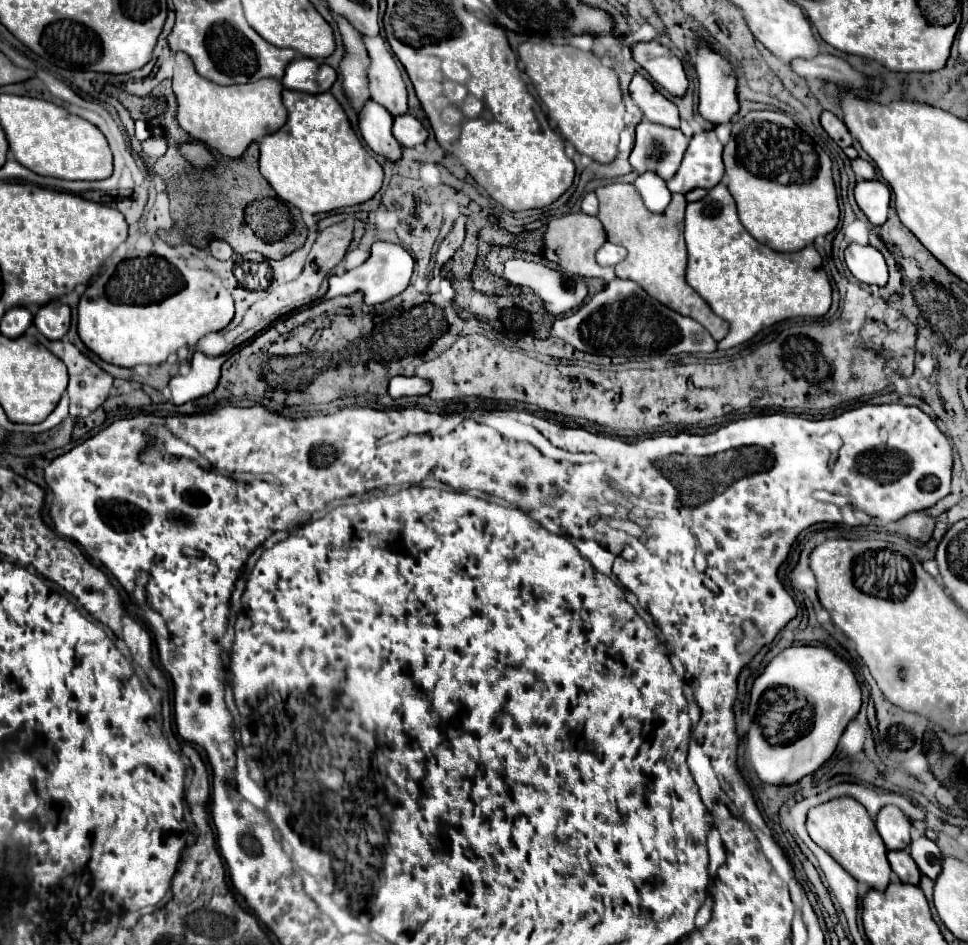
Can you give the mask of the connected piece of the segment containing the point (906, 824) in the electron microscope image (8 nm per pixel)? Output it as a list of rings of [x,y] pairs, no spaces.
[[[884,806],[876,816],[876,828],[880,820],[880,836],[888,850],[906,850],[910,846],[910,820],[904,816],[904,812],[896,806]]]

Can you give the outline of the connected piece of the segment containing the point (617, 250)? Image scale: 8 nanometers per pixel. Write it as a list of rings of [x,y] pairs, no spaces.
[[[606,242],[596,254],[596,260],[600,266],[616,266],[624,258],[626,258],[626,248],[622,248],[618,244],[610,244],[610,242]]]

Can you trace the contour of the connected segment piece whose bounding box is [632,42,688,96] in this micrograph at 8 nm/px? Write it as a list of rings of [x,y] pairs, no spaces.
[[[638,42],[632,46],[634,60],[672,96],[684,96],[688,90],[688,78],[682,62],[658,42]]]

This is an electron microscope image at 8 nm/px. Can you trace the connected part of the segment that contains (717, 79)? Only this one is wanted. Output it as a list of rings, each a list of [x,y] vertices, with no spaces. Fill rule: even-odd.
[[[700,40],[700,46],[694,50],[694,68],[700,80],[700,104],[698,104],[700,114],[714,124],[726,124],[740,108],[738,96],[736,96],[738,78],[734,74],[734,66],[722,54],[714,52],[708,42]]]

